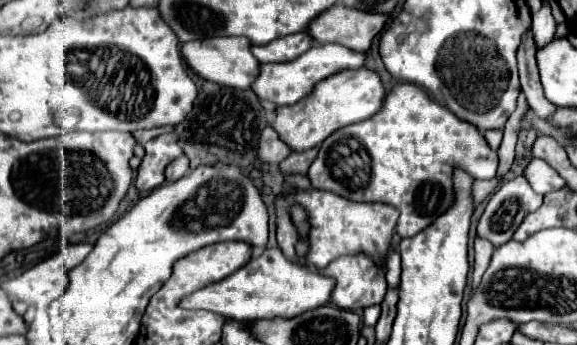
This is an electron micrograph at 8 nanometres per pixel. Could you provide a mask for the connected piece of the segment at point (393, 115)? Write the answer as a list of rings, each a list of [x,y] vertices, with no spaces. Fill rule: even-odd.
[[[403,83],[393,87],[377,115],[361,123],[347,125],[323,141],[317,159],[309,167],[309,179],[315,189],[331,191],[351,201],[379,201],[397,207],[401,213],[401,225],[397,225],[397,233],[401,237],[413,237],[455,203],[455,167],[463,169],[473,179],[493,179],[497,163],[497,153],[487,145],[485,137],[479,133],[479,129],[475,129],[475,125],[459,121],[459,117],[455,117],[449,109],[429,99],[421,87]]]

